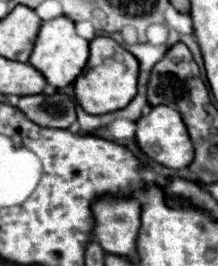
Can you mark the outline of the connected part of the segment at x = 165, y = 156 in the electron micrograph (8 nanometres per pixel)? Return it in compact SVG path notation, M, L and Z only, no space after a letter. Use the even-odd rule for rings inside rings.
M160 105L160 107L152 107L152 111L148 115L142 115L136 121L136 143L140 147L140 151L144 155L148 155L152 161L170 167L170 169L182 169L188 167L194 159L194 147L190 141L190 135L186 131L186 125L180 117L180 113L174 107L168 105Z

